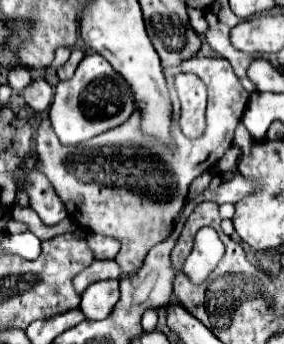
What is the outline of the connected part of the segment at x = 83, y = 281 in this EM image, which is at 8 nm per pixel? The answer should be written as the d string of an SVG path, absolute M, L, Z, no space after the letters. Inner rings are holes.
M94 260L86 270L82 270L74 278L74 288L78 294L82 294L82 290L88 288L90 284L98 280L114 280L114 278L120 278L120 274L122 270L114 260Z

